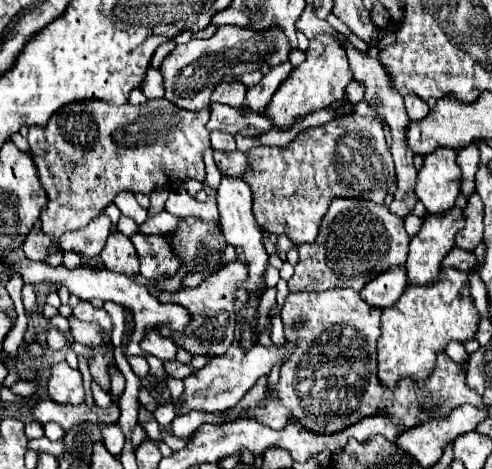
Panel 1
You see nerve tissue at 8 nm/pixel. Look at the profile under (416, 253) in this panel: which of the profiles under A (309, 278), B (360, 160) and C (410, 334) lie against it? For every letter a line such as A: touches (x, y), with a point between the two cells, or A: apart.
A: touches (407, 250)
B: apart
C: touches (429, 282)

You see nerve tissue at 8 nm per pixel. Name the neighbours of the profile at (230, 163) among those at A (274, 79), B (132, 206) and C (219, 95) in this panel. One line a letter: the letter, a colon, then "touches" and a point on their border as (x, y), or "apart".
A: apart
B: apart
C: apart

